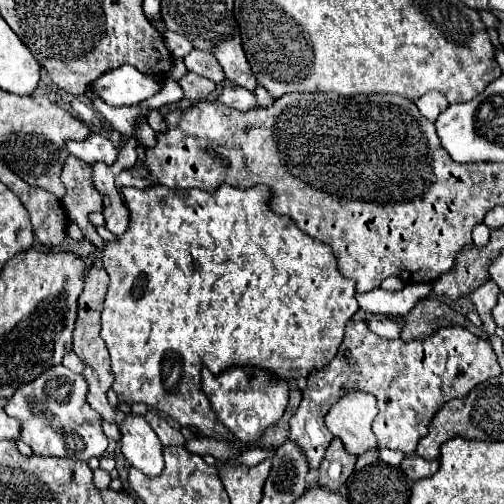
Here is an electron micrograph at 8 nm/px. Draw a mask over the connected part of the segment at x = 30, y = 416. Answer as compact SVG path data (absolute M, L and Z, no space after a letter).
M56 365L42 373L32 383L24 385L6 403L6 413L22 421L22 441L32 447L34 455L70 457L88 461L102 457L108 447L108 437L100 427L100 415L86 401L86 381L64 365Z

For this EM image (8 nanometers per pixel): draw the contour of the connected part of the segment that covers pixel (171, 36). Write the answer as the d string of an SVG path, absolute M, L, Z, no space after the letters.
M170 29L164 31L164 39L166 39L166 47L170 49L172 57L176 57L176 59L186 57L186 53L190 53L190 51L194 49L194 45L192 45L184 35L174 33L174 31L170 31Z

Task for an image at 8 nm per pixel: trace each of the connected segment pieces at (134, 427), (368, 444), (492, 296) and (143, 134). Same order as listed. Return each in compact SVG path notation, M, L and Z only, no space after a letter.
M128 415L128 419L120 425L120 433L122 453L128 463L148 477L158 477L164 471L164 447L150 425L146 425L146 419Z
M350 391L346 393L344 397L340 397L332 407L330 411L326 413L326 427L330 429L330 433L338 439L342 439L344 447L352 453L352 455L362 455L366 453L368 449L376 447L376 437L372 433L372 421L378 413L378 407L376 407L376 397L372 397L370 393L364 393L364 391Z
M488 281L484 283L478 291L474 291L470 295L470 299L476 303L476 309L480 311L480 319L484 321L484 331L488 335L494 335L494 331L490 331L490 325L492 325L492 317L490 317L490 309L498 303L498 295L500 295L500 287L494 283L494 281Z
M142 123L142 125L138 125L138 139L144 141L144 145L148 145L152 149L156 145L156 131L150 129L148 123Z

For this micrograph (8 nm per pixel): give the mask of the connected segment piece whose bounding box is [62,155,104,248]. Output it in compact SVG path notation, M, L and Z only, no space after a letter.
M68 155L62 171L62 181L66 185L62 205L66 205L68 217L76 219L92 245L103 248L104 241L96 233L96 227L88 223L88 213L102 211L102 195L92 181L92 165L76 159L74 155Z

